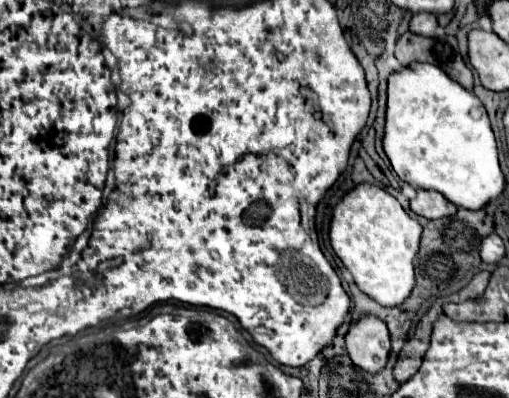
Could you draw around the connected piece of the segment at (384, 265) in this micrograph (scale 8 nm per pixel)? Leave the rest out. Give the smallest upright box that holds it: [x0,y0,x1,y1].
[328,183,422,307]

